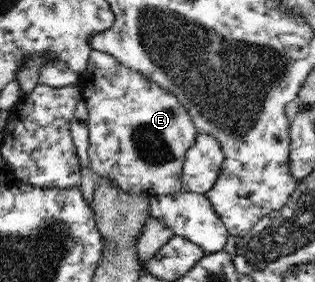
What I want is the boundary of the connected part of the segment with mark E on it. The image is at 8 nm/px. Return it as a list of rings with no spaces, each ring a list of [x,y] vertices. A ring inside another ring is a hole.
[[[94,49],[90,52],[86,68],[78,74],[76,85],[80,91],[80,96],[84,99],[84,105],[86,105],[88,112],[89,146],[87,154],[89,157],[89,166],[95,173],[96,178],[109,178],[112,184],[116,185],[116,188],[123,190],[123,192],[144,194],[148,196],[148,198],[182,191],[183,162],[186,152],[195,144],[198,129],[196,129],[196,126],[192,123],[192,117],[190,117],[188,111],[185,110],[184,105],[177,99],[177,96],[174,96],[171,92],[165,90],[165,88],[158,86],[158,84],[150,80],[147,76],[126,67],[112,55]]]

